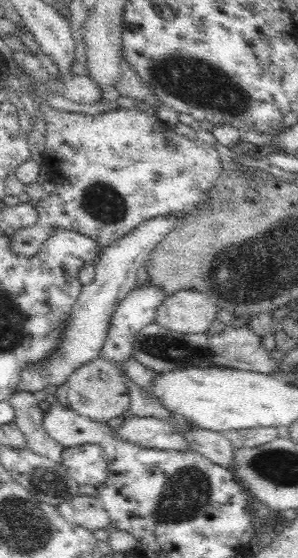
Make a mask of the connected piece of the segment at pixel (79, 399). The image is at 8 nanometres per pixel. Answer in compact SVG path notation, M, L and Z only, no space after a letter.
M101 356L89 361L87 364L81 364L81 366L66 380L68 388L68 408L81 416L99 422L105 421L113 424L120 422L124 418L125 412L129 412L130 410L130 390L126 383L128 380L129 378L126 376L122 367L117 366L111 361L105 360Z

